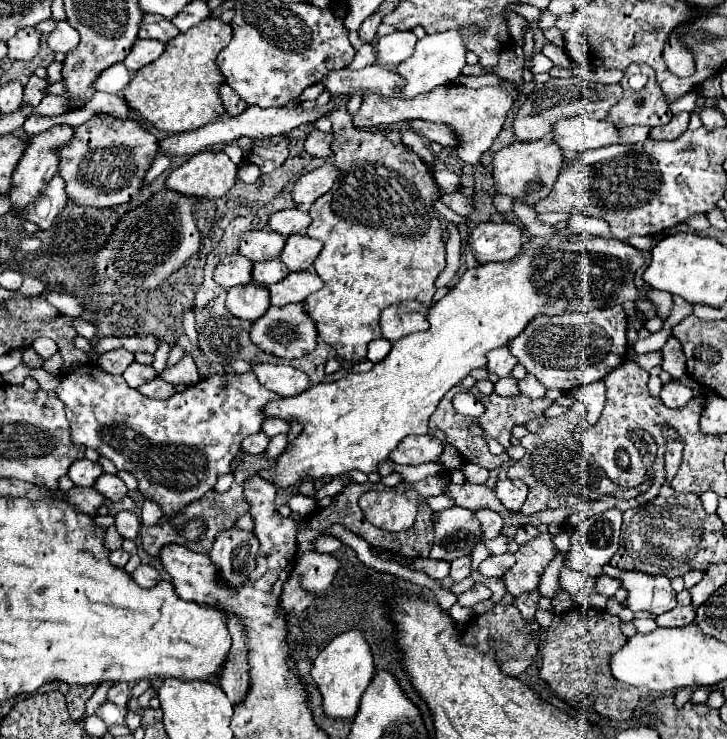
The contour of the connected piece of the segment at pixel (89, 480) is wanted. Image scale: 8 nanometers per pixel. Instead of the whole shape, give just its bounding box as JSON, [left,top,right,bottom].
[67,458,103,486]

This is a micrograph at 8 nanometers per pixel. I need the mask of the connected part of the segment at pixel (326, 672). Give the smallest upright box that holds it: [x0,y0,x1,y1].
[311,630,375,720]

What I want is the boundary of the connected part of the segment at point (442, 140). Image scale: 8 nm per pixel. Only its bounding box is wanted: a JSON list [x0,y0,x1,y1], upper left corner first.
[409,120,459,148]

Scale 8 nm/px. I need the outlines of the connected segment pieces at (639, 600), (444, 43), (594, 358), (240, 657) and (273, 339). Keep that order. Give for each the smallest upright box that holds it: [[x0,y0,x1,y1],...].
[[603,564,677,616],[399,30,469,98],[509,306,627,390],[217,610,251,706],[249,304,317,358]]

